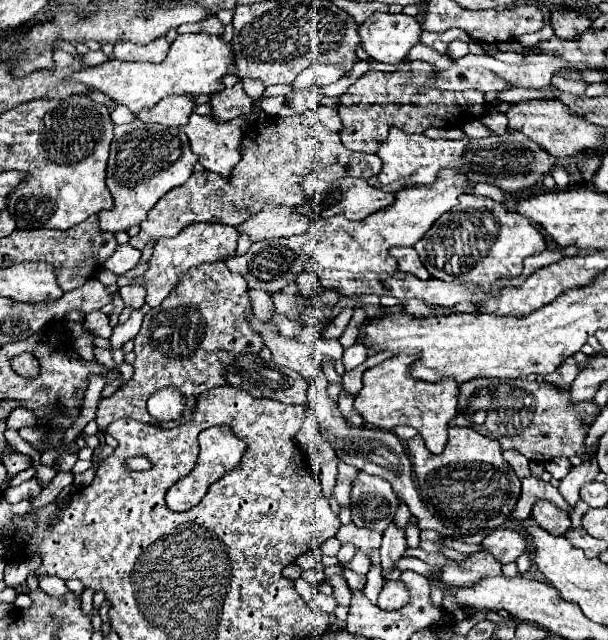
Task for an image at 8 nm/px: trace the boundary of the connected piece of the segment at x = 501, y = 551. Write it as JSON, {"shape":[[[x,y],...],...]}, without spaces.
{"shape":[[[496,529],[484,537],[482,547],[492,553],[496,561],[506,565],[516,561],[526,551],[526,543],[528,539],[514,529]]]}

